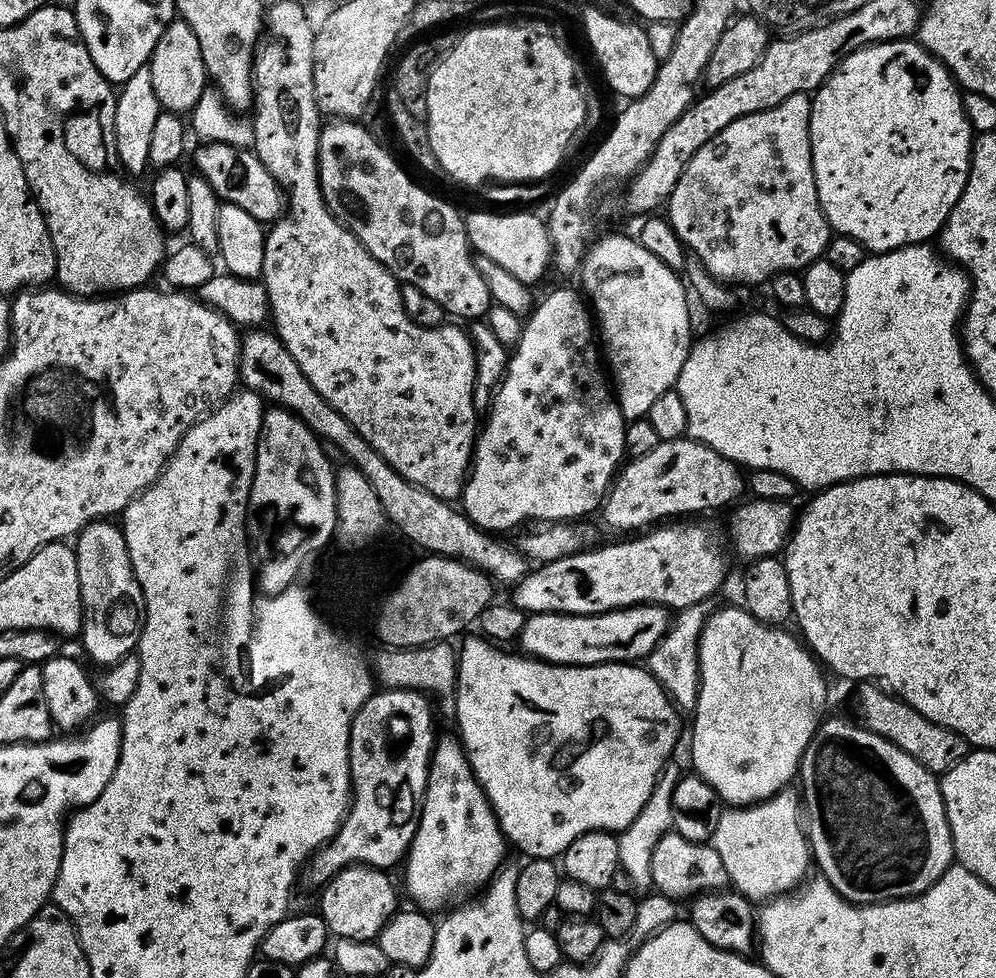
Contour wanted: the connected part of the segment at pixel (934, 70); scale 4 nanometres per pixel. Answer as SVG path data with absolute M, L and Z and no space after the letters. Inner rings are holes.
M915 39L884 40L880 44L871 44L859 48L845 56L838 67L825 78L823 84L812 96L812 113L810 114L810 146L812 147L812 165L814 182L818 190L820 209L828 220L828 227L833 233L854 238L869 253L892 252L908 244L923 244L931 241L948 221L950 210L958 202L962 190L968 181L968 171L972 161L972 141L974 131L967 114L963 110L963 95L952 73L930 55Z

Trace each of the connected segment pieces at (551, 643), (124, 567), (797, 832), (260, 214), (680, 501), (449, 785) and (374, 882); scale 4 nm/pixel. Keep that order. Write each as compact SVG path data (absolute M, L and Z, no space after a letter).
M635 604L593 616L565 612L533 612L518 637L519 651L547 664L614 664L640 662L668 632L670 612L658 604Z
M111 519L93 520L74 537L74 551L78 562L78 582L80 583L80 610L82 627L79 639L84 639L84 652L99 666L116 664L139 645L140 631L144 629L144 595L142 586L130 566L130 550L126 550L124 529Z
M792 786L784 788L781 792L775 792L769 800L761 800L759 804L729 807L721 811L718 818L718 830L714 830L710 841L712 848L718 850L722 866L726 866L731 887L753 902L764 902L769 898L783 896L801 887L802 881L809 875L810 849L802 827L802 796L794 789Z
M201 143L196 152L195 171L204 176L217 197L223 203L237 204L250 214L250 218L261 222L275 222L286 208L286 192L276 179L266 170L266 166L256 157L255 151L236 148L234 145Z
M691 438L662 440L654 450L650 450L650 454L633 456L619 469L608 489L602 513L605 522L620 532L616 534L632 534L669 518L688 518L684 516L691 512L727 509L735 505L745 492L746 476L741 465L718 454L718 450Z
M441 735L436 741L435 748L432 749L432 764L428 767L428 785L426 786L426 794L424 795L424 805L420 807L420 825L412 839L412 845L408 848L408 854L403 861L402 869L404 868L404 884L408 887L408 892L417 900L419 907L424 910L433 910L432 908L447 909L453 902L459 898L463 892L472 892L483 889L485 885L491 881L492 877L500 871L502 865L505 863L504 848L506 849L506 841L504 839L504 832L500 828L500 823L496 820L496 812L492 809L492 803L486 798L486 794L482 790L482 786L476 780L476 776L472 773L472 767L468 761L468 755L464 752L464 745L460 743L455 735L444 736Z
M352 864L331 876L319 889L318 911L333 937L364 941L375 941L379 937L382 926L398 911L396 888L388 876L391 875L383 868Z

